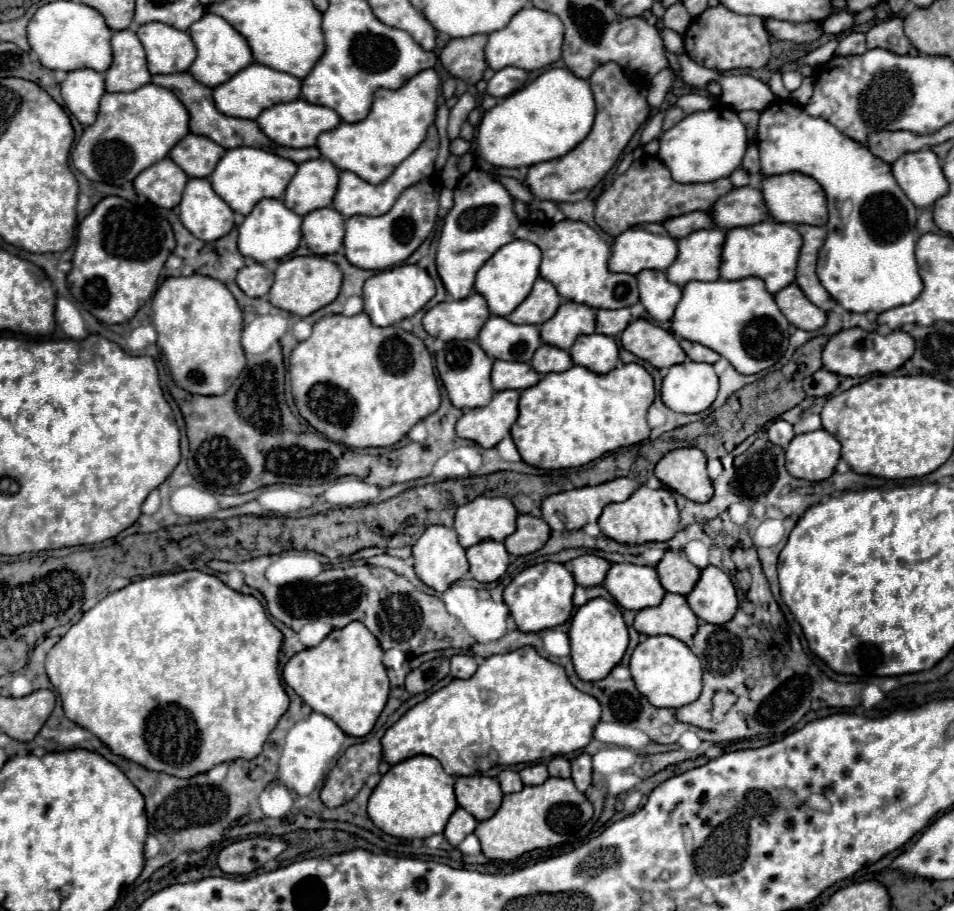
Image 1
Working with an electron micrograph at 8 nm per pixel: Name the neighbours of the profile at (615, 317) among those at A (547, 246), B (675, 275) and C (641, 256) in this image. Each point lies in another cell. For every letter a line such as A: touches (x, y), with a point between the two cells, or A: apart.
A: touches (614, 308)
B: apart
C: apart

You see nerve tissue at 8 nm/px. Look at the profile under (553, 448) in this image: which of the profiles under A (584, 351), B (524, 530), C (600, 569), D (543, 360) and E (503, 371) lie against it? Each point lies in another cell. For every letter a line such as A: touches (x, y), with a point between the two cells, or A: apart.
A: touches (596, 372)
B: apart
C: apart
D: touches (557, 372)
E: touches (531, 386)

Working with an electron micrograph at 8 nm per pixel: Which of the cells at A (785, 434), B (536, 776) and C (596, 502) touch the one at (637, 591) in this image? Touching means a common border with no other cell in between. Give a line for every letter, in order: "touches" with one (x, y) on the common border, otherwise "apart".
A: apart
B: apart
C: apart

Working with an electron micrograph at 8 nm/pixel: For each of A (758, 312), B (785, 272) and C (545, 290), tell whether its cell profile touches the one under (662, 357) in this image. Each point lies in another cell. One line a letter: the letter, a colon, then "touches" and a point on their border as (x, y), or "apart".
A: touches (673, 333)
B: apart
C: apart

